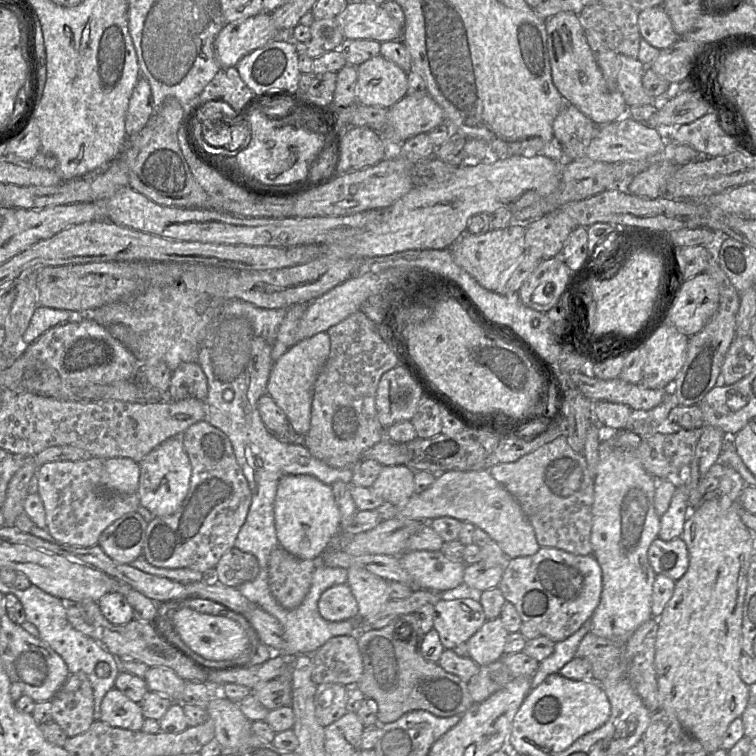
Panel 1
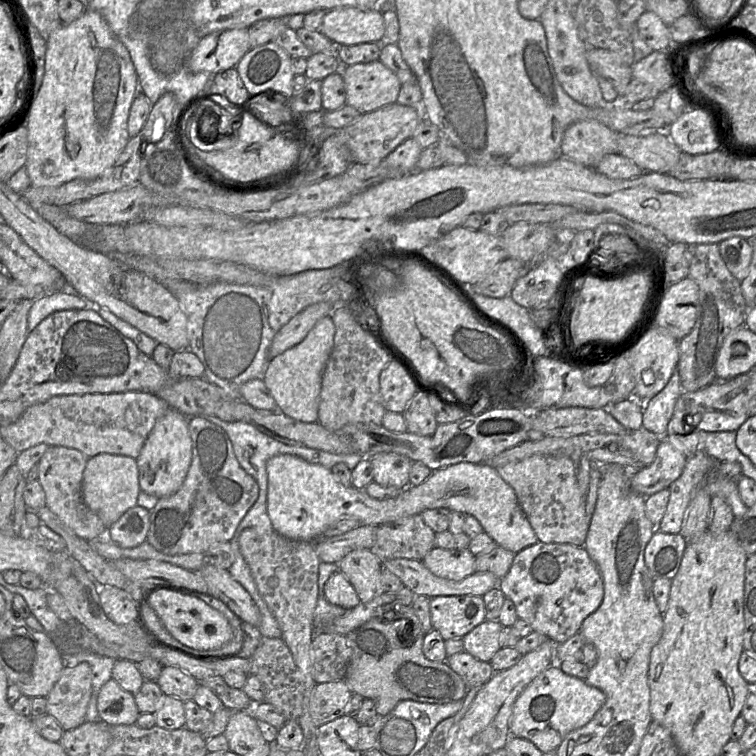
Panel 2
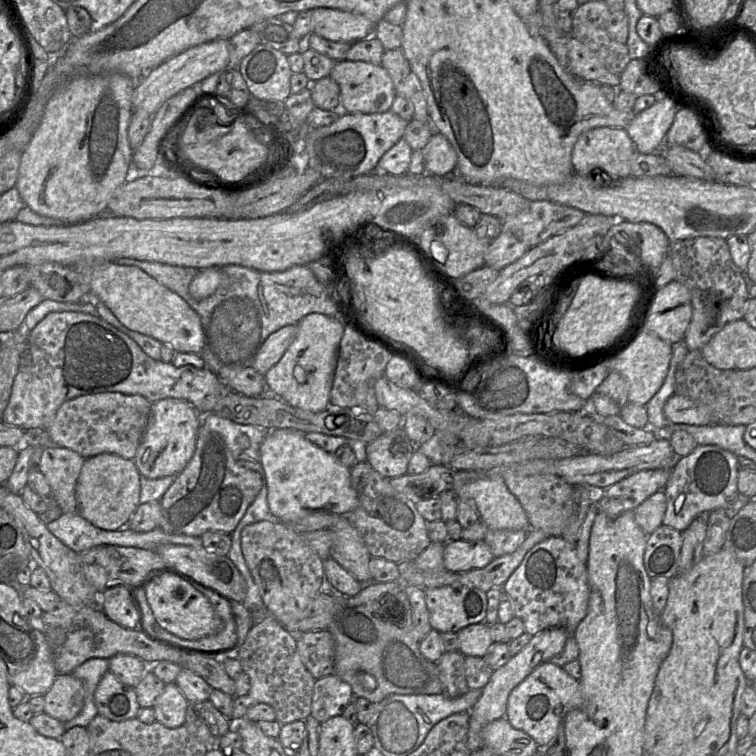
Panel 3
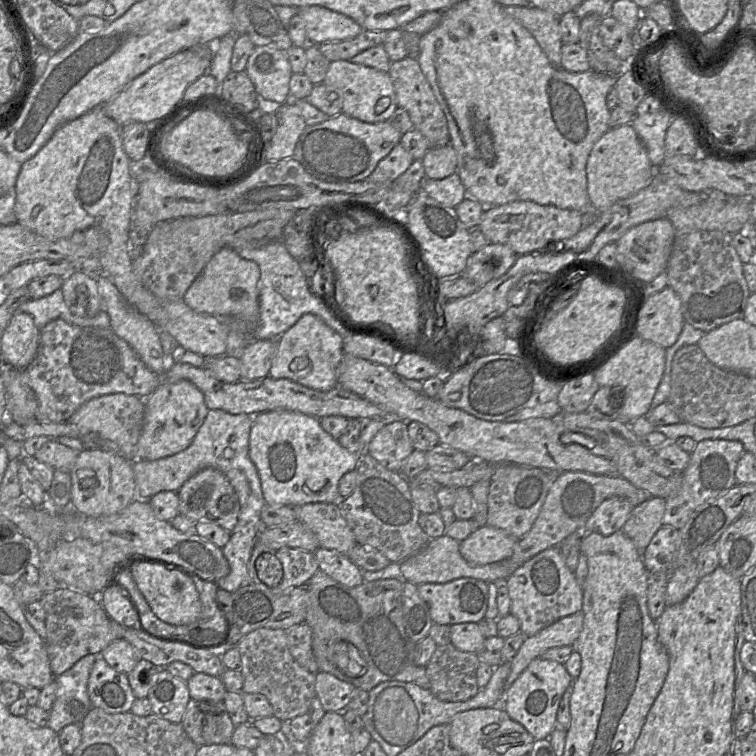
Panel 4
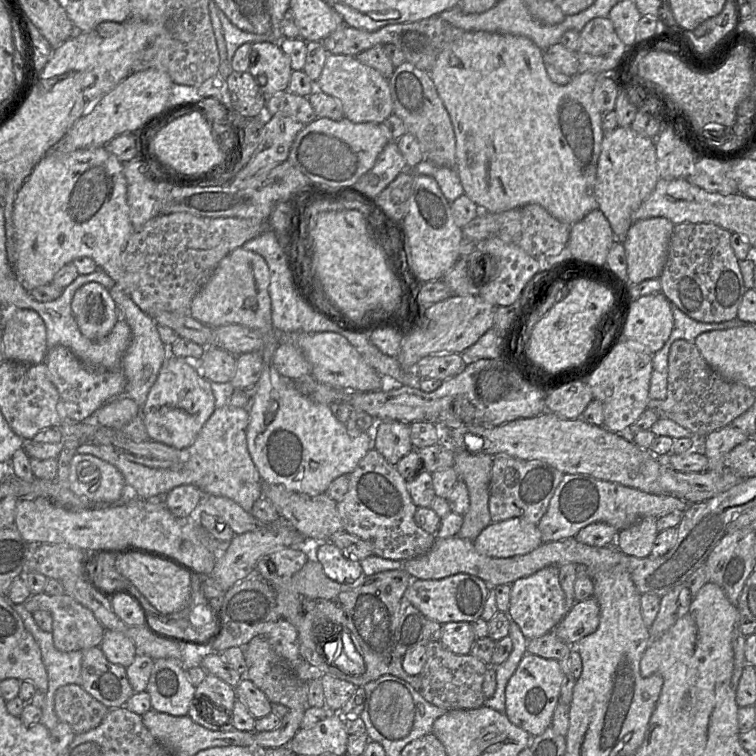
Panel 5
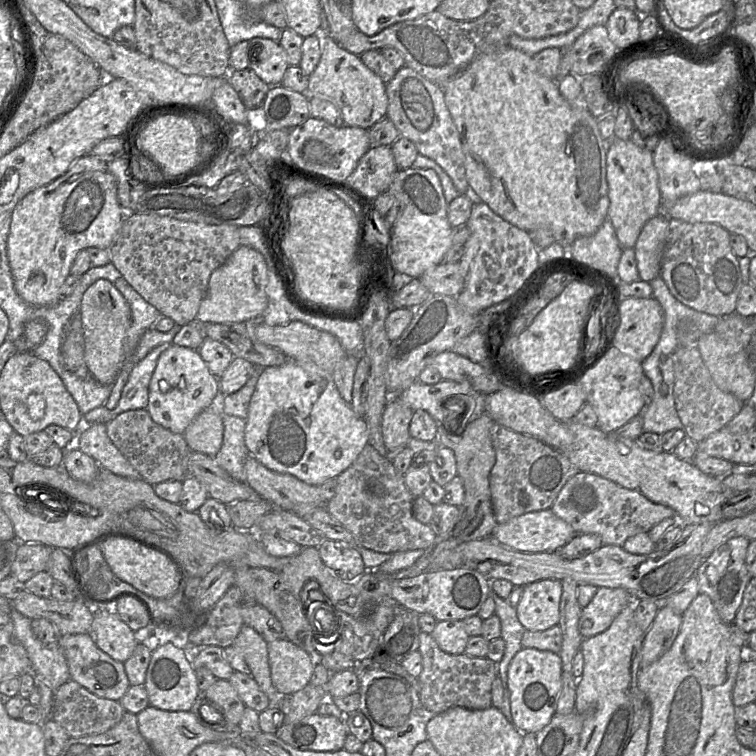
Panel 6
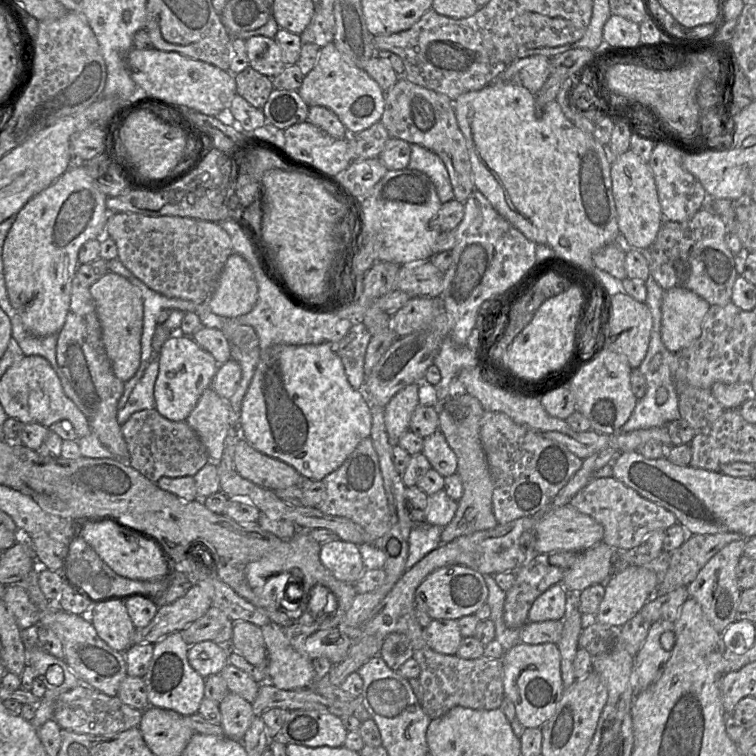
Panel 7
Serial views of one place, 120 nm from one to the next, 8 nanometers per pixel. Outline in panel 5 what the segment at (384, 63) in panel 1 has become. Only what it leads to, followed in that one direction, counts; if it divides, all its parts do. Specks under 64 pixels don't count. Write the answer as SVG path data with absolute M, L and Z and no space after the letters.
M327 52L315 88L336 98L342 106L344 117L354 123L380 124L393 114L389 80L375 68L361 63L355 56Z

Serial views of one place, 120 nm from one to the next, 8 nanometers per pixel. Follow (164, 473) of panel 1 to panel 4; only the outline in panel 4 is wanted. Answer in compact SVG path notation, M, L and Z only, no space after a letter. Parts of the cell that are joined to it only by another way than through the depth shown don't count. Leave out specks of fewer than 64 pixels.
M188 380L161 385L144 401L144 420L136 445L136 459L142 460L158 460L185 450L209 411L203 393Z

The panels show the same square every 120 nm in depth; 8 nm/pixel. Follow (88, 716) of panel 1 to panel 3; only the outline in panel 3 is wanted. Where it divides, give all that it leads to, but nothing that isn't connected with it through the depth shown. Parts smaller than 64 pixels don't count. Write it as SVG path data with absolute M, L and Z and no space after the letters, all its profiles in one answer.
M57 674L51 688L44 695L44 712L66 723L74 719L84 706L83 682L72 674Z

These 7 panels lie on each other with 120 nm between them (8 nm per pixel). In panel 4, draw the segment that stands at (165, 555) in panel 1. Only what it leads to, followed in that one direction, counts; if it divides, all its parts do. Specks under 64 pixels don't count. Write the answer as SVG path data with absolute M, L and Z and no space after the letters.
M205 468L189 478L177 491L179 515L194 522L210 522L231 532L238 522L240 502L238 495L227 479L217 469Z

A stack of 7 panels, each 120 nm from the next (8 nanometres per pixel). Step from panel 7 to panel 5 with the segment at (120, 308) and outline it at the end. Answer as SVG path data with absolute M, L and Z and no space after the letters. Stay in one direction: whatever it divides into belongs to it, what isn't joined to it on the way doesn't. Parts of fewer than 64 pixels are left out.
M88 282L77 289L71 309L80 332L90 340L106 337L119 320L109 290L97 282Z

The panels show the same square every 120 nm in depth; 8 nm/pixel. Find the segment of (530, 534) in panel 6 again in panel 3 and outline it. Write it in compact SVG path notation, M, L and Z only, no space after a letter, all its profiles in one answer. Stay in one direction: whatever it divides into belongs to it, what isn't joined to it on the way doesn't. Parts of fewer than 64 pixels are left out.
M450 540L444 546L444 567L446 570L454 573L481 569L494 558L491 548L485 540Z

